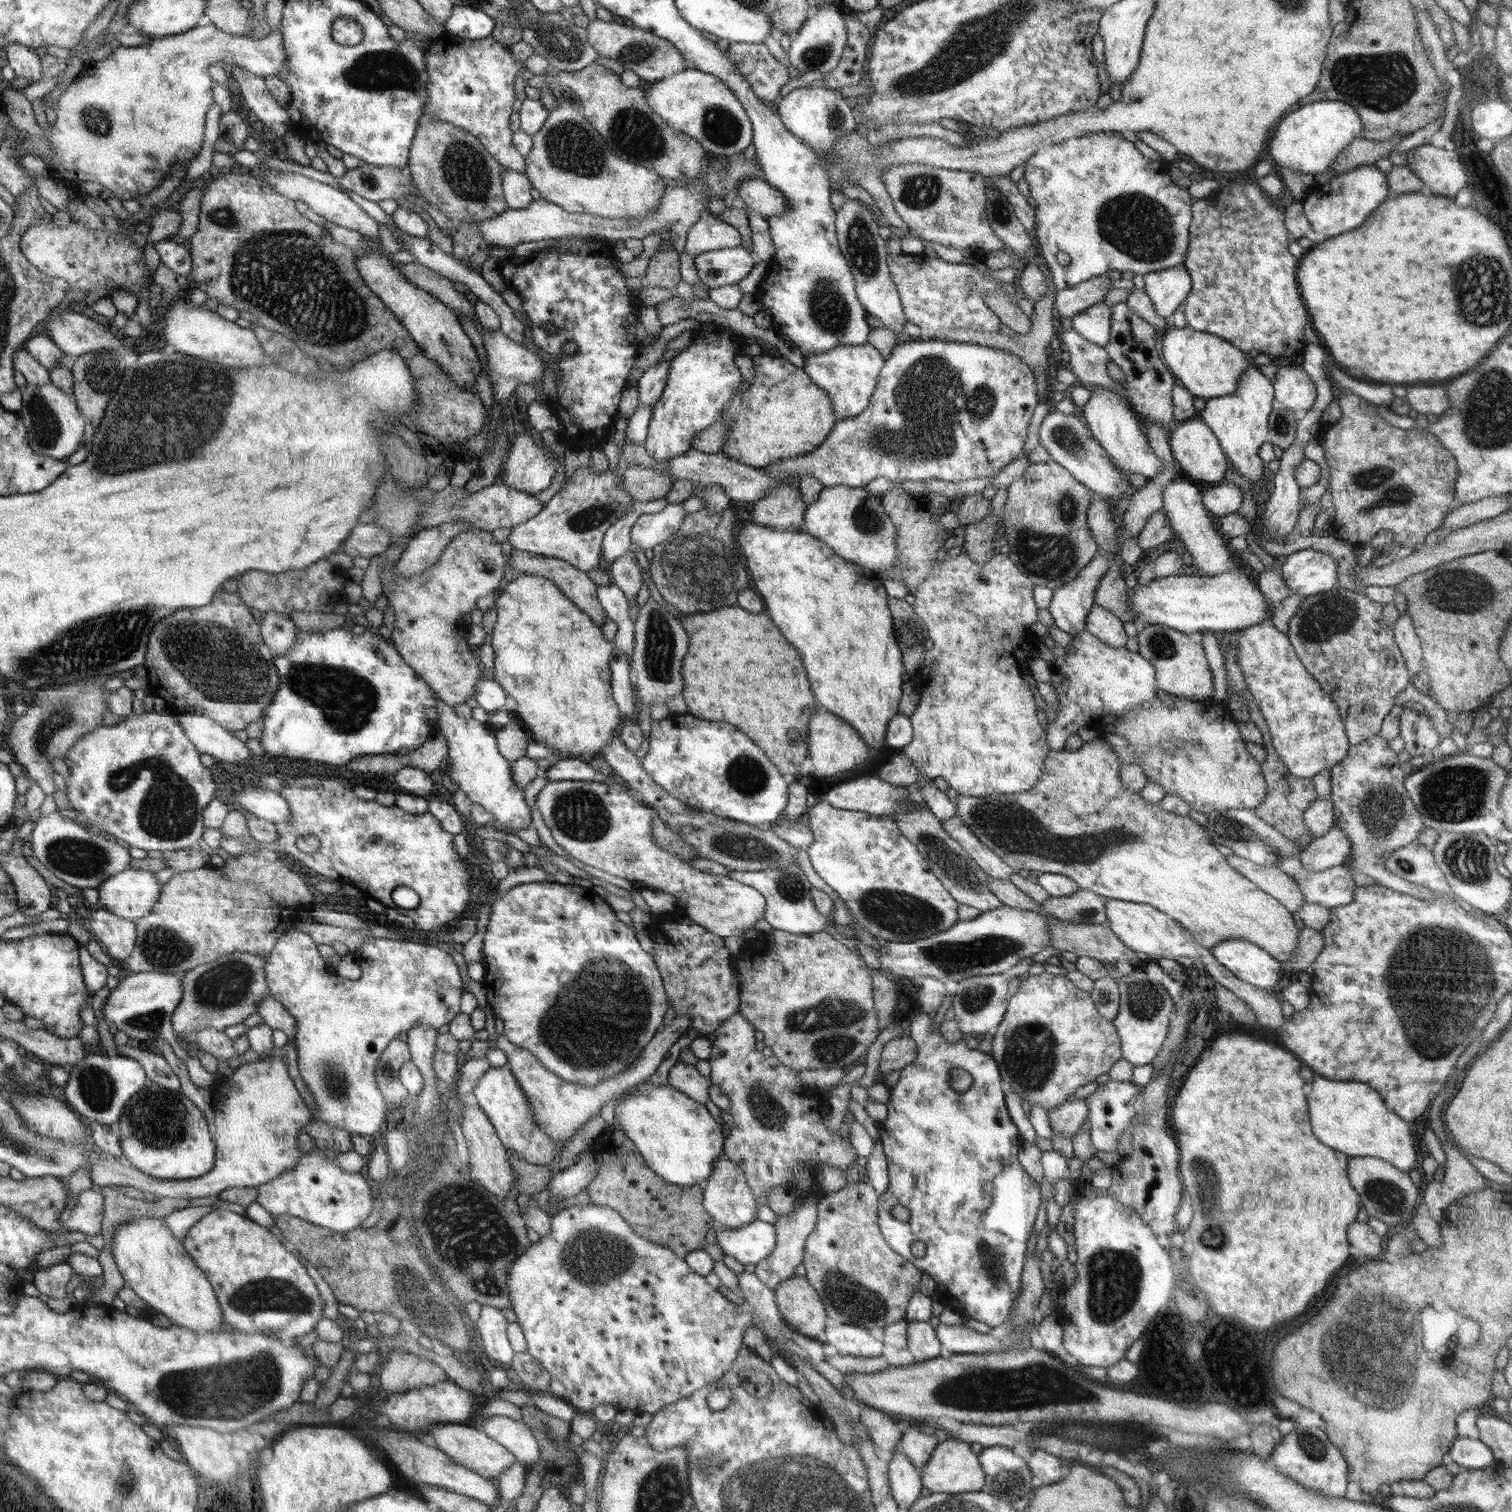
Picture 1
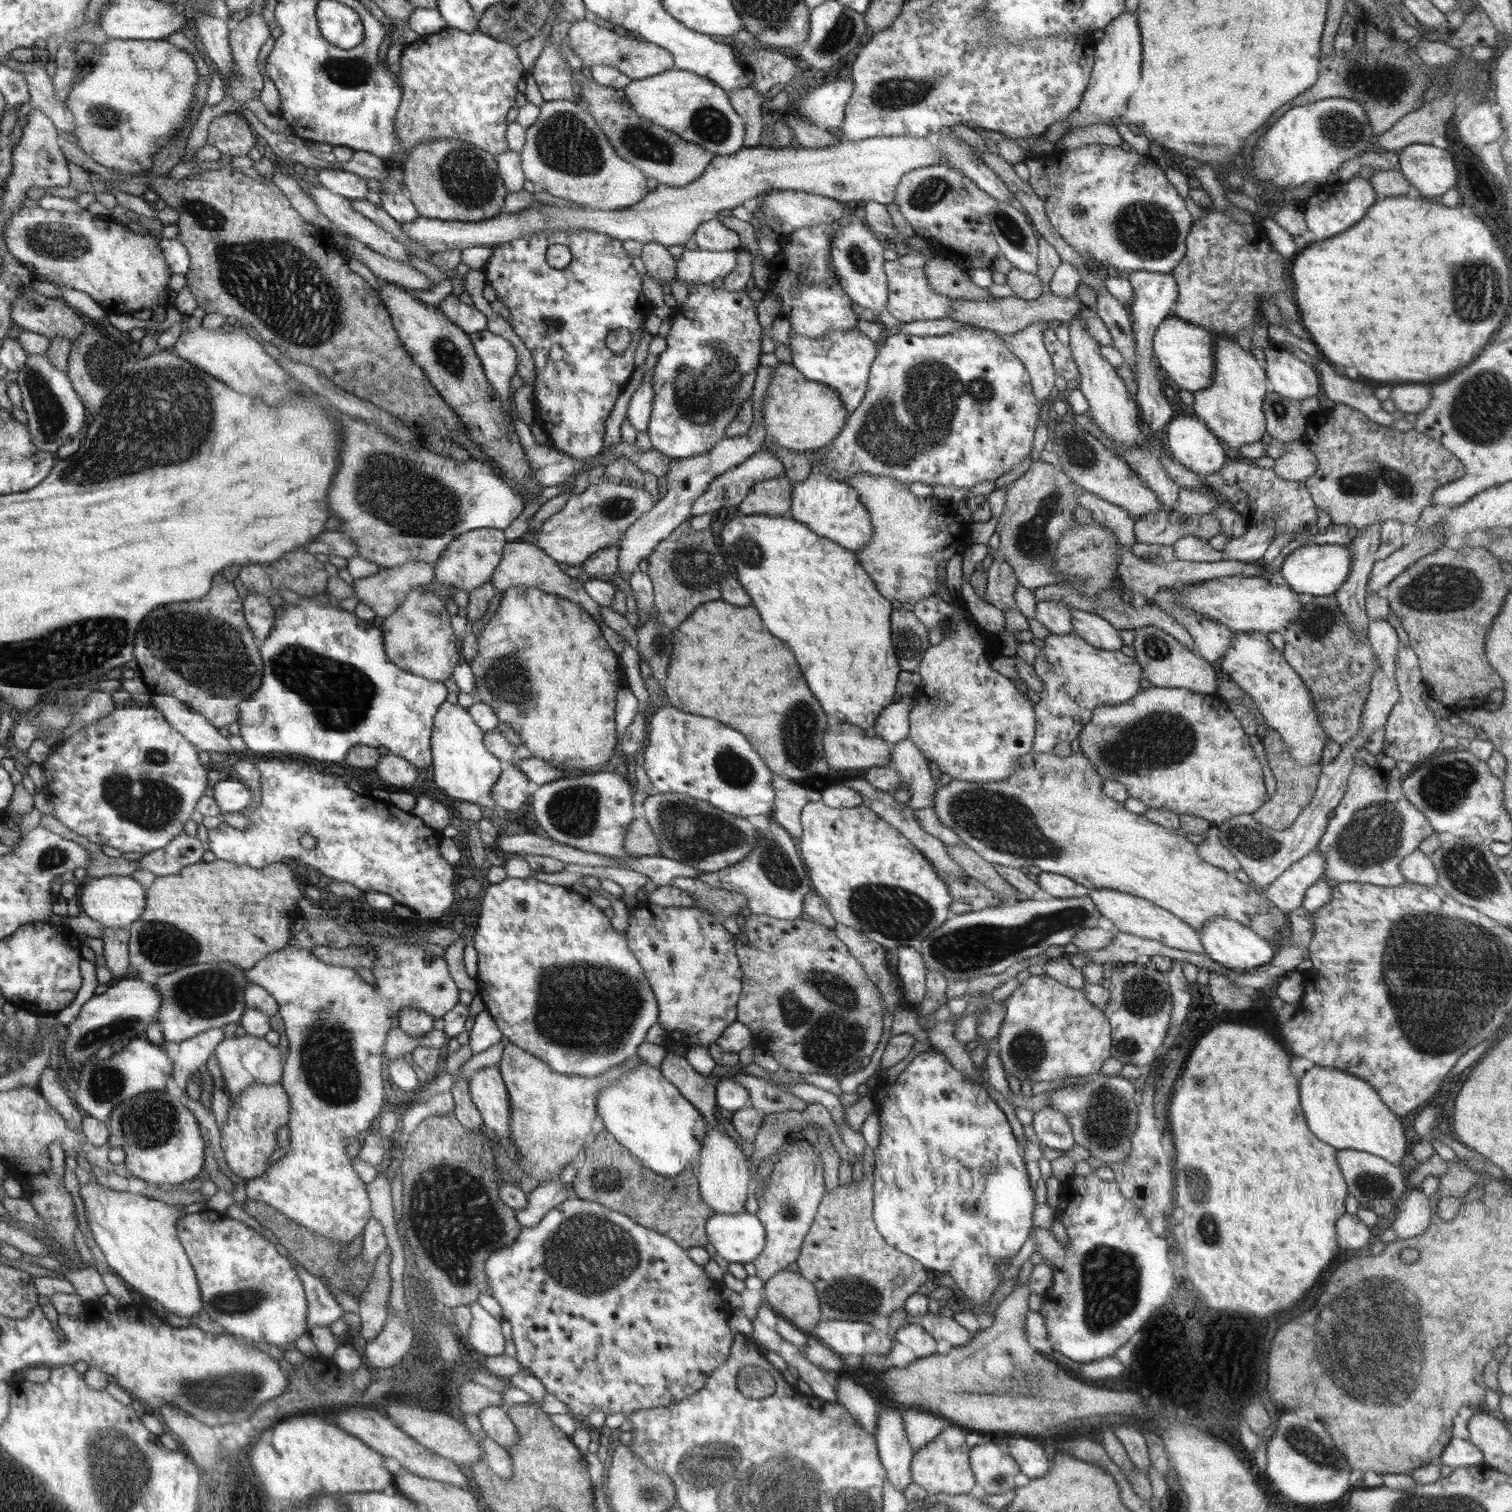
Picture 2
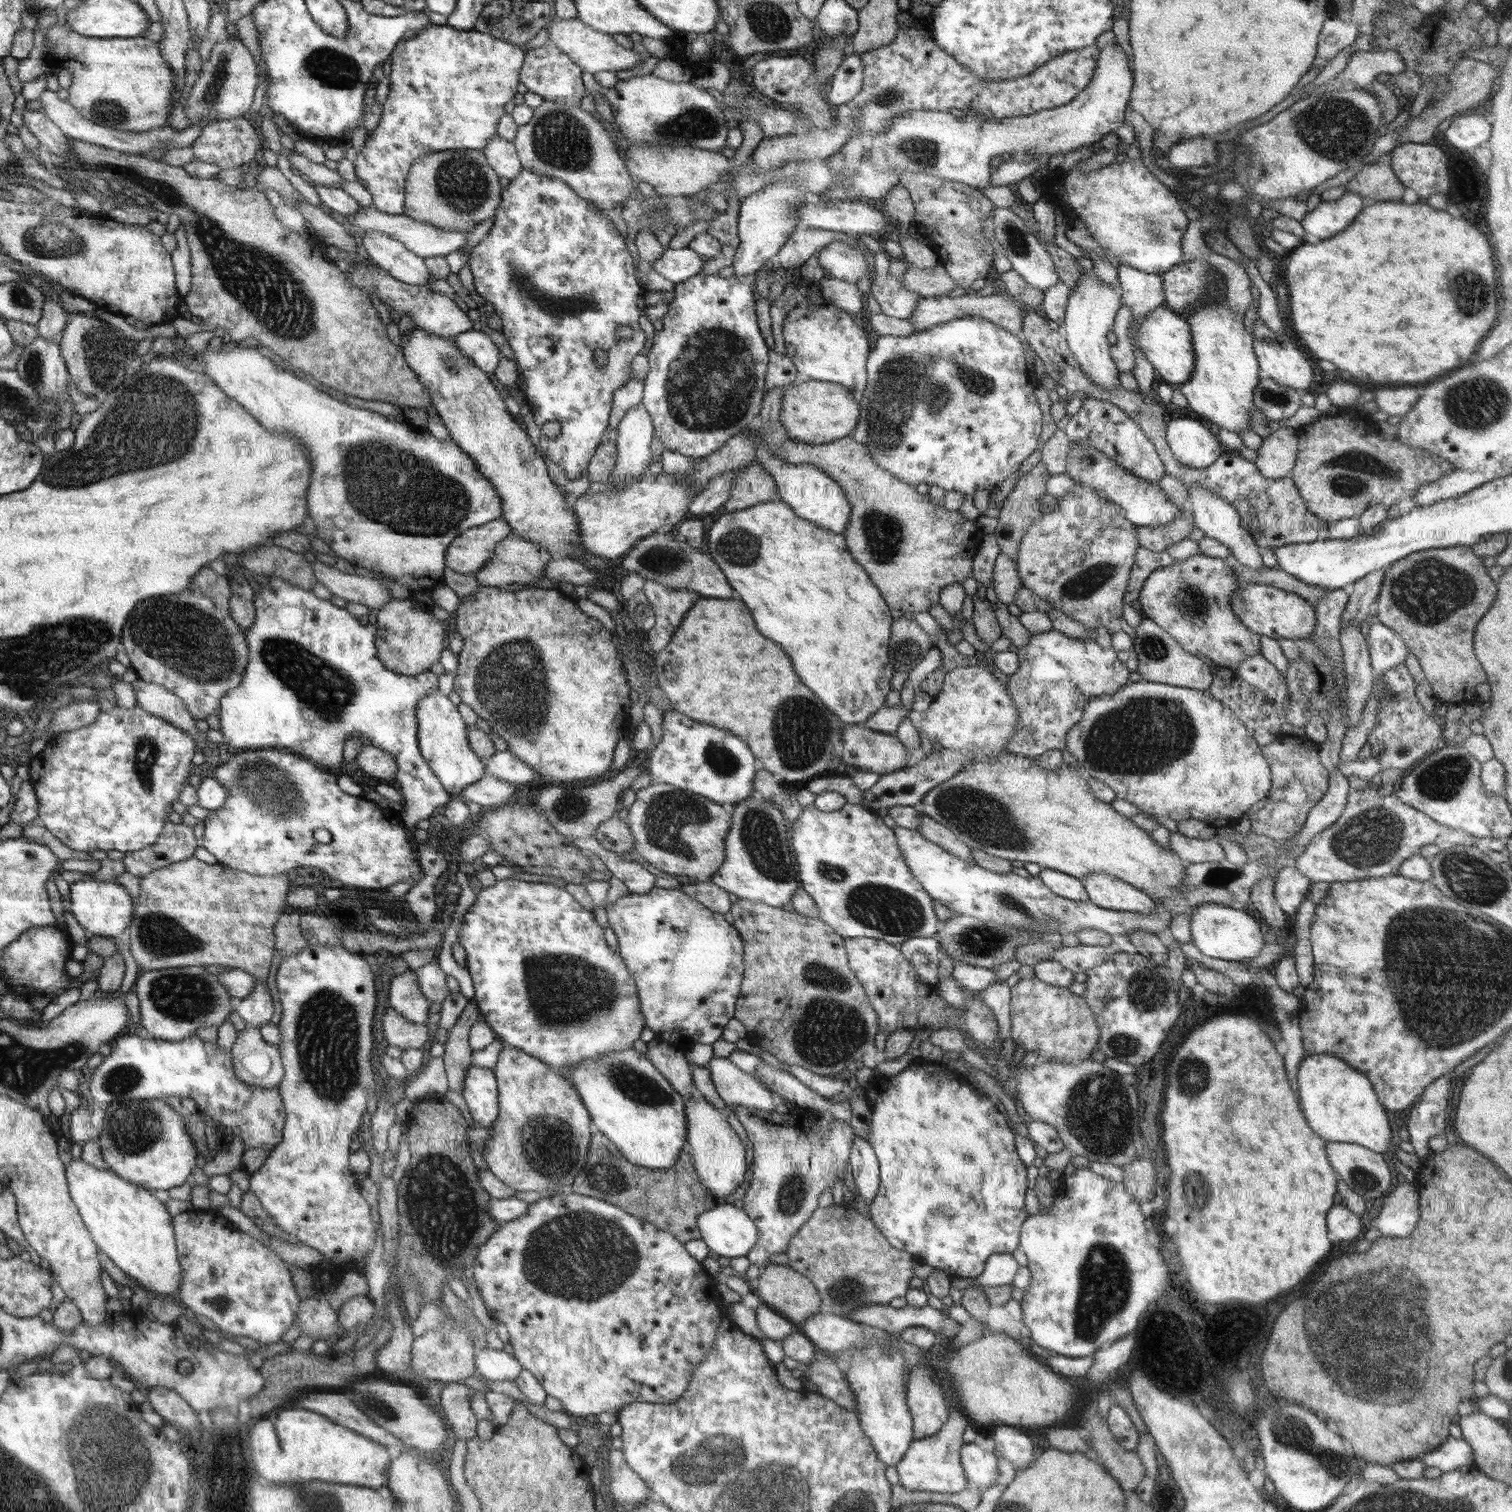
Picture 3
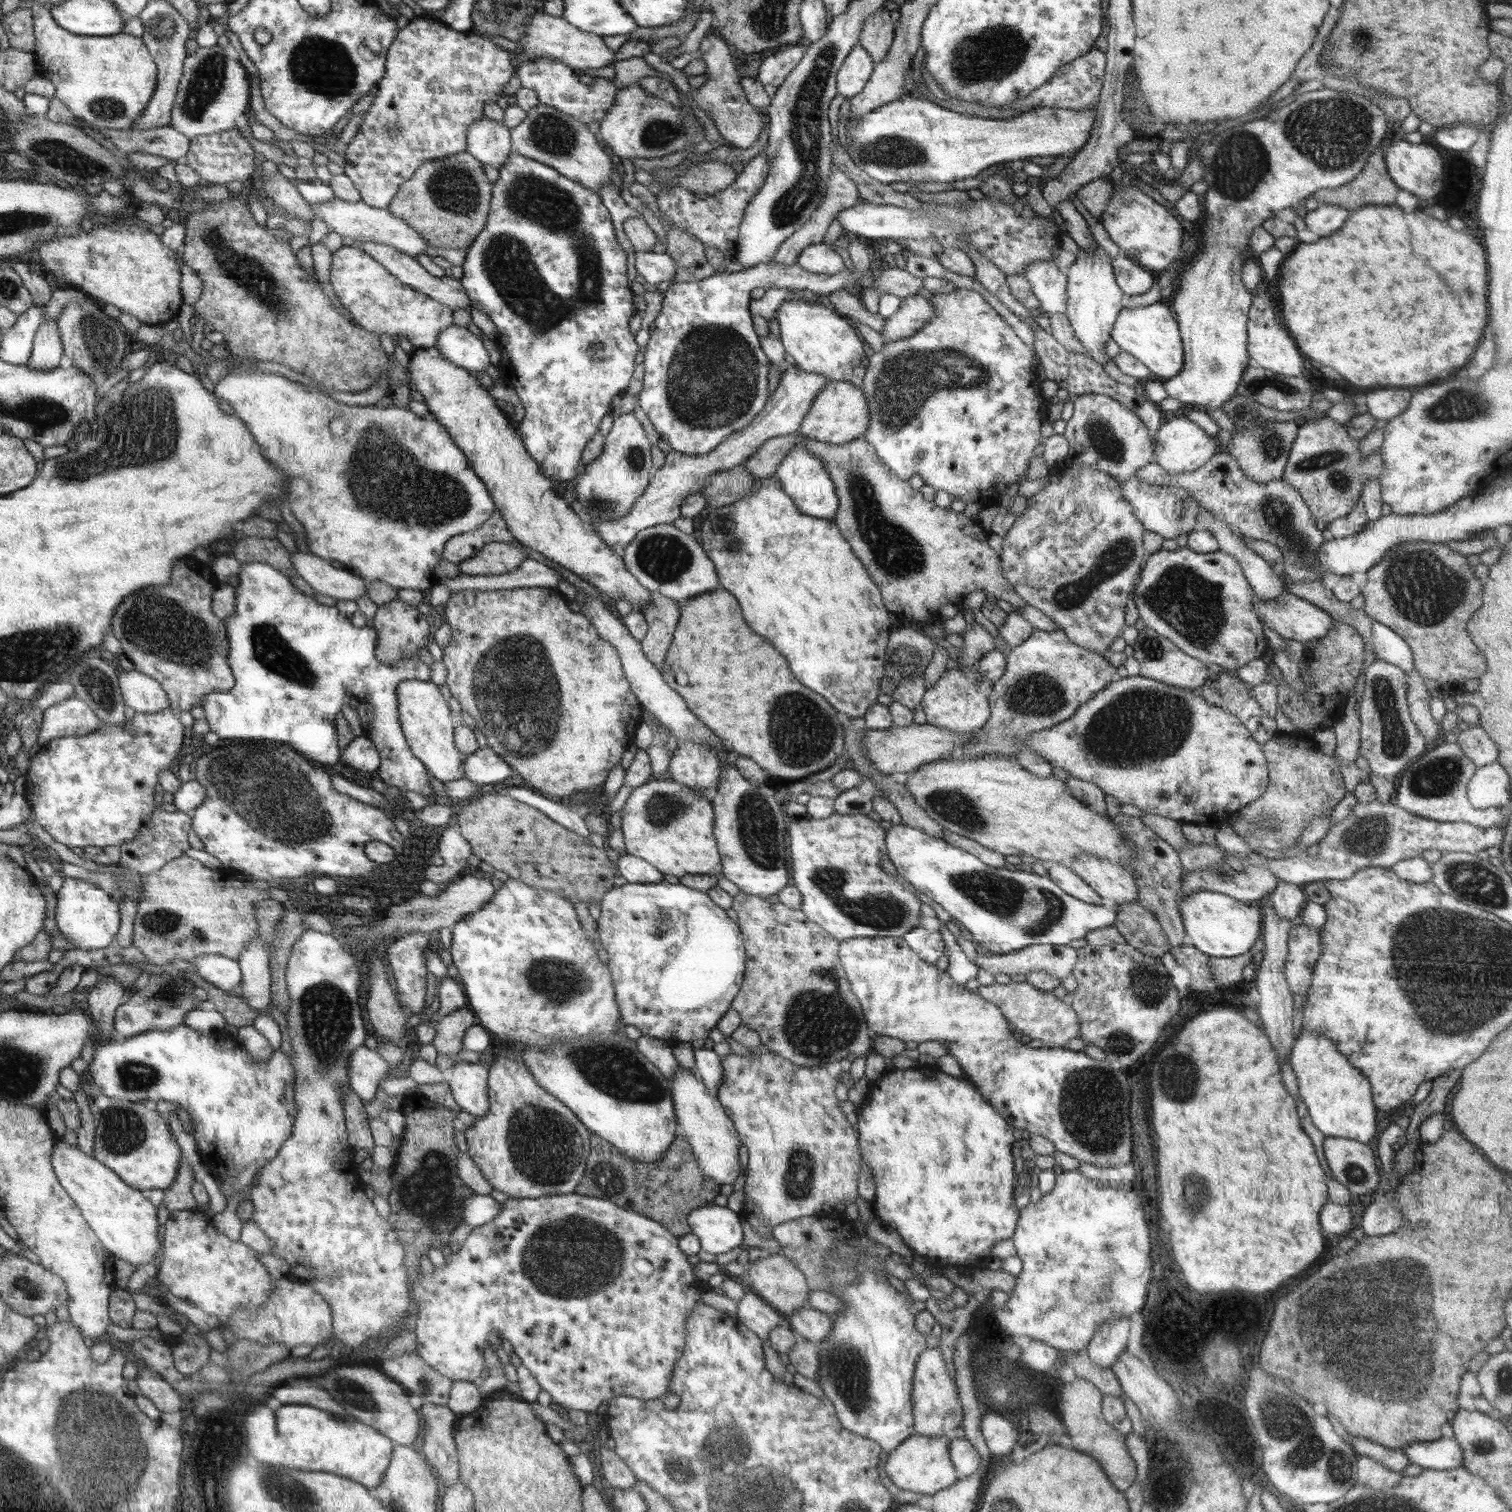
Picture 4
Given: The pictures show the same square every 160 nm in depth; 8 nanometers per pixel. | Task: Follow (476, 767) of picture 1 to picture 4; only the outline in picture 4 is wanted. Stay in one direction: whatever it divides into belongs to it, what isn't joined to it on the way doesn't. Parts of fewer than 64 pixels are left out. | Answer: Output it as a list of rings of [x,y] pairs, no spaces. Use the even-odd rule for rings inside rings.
[[[406,680],[398,687],[399,723],[402,724],[411,751],[426,765],[430,774],[442,783],[463,778],[464,755],[455,744],[450,708],[439,686],[430,681]]]

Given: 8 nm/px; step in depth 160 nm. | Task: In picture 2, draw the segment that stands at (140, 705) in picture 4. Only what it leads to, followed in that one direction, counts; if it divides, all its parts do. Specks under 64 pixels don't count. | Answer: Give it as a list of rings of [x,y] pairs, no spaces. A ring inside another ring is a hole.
[[[156,693],[151,694],[149,700],[150,706],[162,712],[172,726],[198,748],[216,753],[232,750],[228,739],[207,717],[193,711],[178,697]]]

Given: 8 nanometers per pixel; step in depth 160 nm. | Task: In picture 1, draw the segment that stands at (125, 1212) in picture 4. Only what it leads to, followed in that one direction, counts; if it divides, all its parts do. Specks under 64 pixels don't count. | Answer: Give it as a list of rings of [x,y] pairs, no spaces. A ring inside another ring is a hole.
[[[139,1216],[120,1223],[113,1230],[111,1253],[124,1277],[125,1288],[134,1290],[146,1304],[167,1316],[172,1324],[194,1332],[226,1329],[214,1286],[167,1227],[163,1217]]]

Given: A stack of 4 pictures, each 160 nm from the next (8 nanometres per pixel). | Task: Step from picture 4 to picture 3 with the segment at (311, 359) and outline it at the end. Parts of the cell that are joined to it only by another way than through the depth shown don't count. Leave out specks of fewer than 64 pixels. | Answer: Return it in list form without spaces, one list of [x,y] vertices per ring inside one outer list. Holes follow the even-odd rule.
[[[72,139],[71,143],[71,156],[73,159],[60,160],[62,167],[68,170],[70,183],[89,182],[89,172],[94,172],[98,178],[105,178],[106,180],[118,180],[120,186],[129,188],[134,191],[136,195],[144,196],[148,199],[152,207],[157,211],[165,213],[176,214],[179,216],[180,221],[185,226],[187,232],[186,240],[189,246],[191,254],[191,289],[188,294],[184,295],[184,302],[188,305],[188,312],[192,316],[198,316],[204,320],[201,325],[191,324],[186,320],[174,320],[171,323],[177,330],[177,335],[186,339],[191,333],[210,330],[215,331],[216,328],[224,328],[227,333],[226,340],[231,344],[238,345],[247,338],[254,338],[258,341],[258,345],[268,346],[274,354],[277,354],[288,364],[292,364],[294,368],[302,370],[308,379],[314,381],[317,385],[327,389],[330,392],[338,390],[340,393],[348,394],[348,396],[356,396],[356,398],[363,398],[364,400],[379,400],[382,402],[390,402],[395,404],[402,410],[408,408],[425,408],[431,403],[431,395],[428,392],[426,385],[419,380],[416,373],[411,369],[410,365],[406,361],[406,357],[403,355],[402,348],[398,345],[394,345],[388,333],[386,332],[386,325],[382,323],[380,315],[374,305],[372,305],[370,297],[365,292],[362,292],[359,288],[352,284],[345,274],[342,274],[334,262],[326,262],[322,250],[320,250],[320,244],[323,242],[314,236],[311,238],[302,237],[299,233],[294,233],[282,225],[278,219],[276,219],[275,208],[270,204],[268,198],[265,196],[265,192],[262,191],[257,185],[254,188],[242,188],[240,186],[230,186],[218,181],[215,177],[209,176],[208,179],[199,179],[196,176],[190,176],[182,167],[170,166],[162,162],[161,160],[151,159],[144,155],[130,155],[118,152],[117,150],[110,150],[95,144],[88,144],[87,142],[76,141]]]

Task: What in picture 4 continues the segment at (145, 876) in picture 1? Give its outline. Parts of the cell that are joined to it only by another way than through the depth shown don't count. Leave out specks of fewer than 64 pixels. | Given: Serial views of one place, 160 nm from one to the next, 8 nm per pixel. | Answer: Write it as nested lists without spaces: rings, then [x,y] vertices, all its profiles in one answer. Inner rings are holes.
[[[63,877],[63,885],[57,892],[56,926],[80,950],[98,950],[110,946],[119,934],[122,910],[119,904],[102,888],[88,881]]]

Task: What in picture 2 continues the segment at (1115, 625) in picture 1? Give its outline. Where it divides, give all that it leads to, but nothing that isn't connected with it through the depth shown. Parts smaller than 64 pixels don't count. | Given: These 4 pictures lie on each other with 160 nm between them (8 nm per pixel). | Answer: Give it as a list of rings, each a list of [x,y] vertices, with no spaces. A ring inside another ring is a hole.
[[[1072,610],[1072,630],[1088,644],[1109,651],[1118,651],[1125,645],[1119,629],[1109,621],[1084,610]]]

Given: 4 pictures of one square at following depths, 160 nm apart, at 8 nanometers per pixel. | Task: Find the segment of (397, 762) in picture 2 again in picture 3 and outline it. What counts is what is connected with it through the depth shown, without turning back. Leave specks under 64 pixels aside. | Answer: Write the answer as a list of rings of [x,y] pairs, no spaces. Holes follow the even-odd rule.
[[[376,745],[363,746],[355,760],[356,764],[366,774],[385,782],[391,783],[394,778],[398,778],[400,775],[395,757],[389,752],[384,752],[384,749],[378,748]]]

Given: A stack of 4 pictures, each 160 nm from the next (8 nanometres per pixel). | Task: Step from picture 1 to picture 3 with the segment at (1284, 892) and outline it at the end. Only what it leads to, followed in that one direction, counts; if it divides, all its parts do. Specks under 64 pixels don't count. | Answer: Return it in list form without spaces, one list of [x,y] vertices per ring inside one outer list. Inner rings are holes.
[[[1171,832],[1169,836],[1169,846],[1180,859],[1186,864],[1214,862],[1225,858],[1222,845],[1217,841],[1217,837],[1213,836],[1208,840],[1198,840],[1188,838],[1184,834]]]

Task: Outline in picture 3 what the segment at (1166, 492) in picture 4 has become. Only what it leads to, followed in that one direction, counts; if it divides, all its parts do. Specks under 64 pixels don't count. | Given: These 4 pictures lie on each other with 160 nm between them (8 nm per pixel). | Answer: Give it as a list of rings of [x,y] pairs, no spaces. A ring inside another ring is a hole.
[[[1071,442],[1070,450],[1066,458],[1067,471],[1065,472],[1071,480],[1084,483],[1093,489],[1102,491],[1108,500],[1121,506],[1126,512],[1126,517],[1137,527],[1150,526],[1168,526],[1181,513],[1181,508],[1162,490],[1160,484],[1141,479],[1134,476],[1114,460],[1108,458],[1103,452],[1080,444]]]

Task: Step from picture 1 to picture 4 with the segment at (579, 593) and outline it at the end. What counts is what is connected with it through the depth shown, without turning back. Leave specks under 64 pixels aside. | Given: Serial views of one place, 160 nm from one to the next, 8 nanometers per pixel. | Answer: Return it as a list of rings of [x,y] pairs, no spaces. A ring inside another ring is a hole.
[[[493,542],[480,548],[472,559],[464,560],[457,566],[463,574],[470,576],[500,576],[520,568],[526,558],[529,557],[522,549]]]

